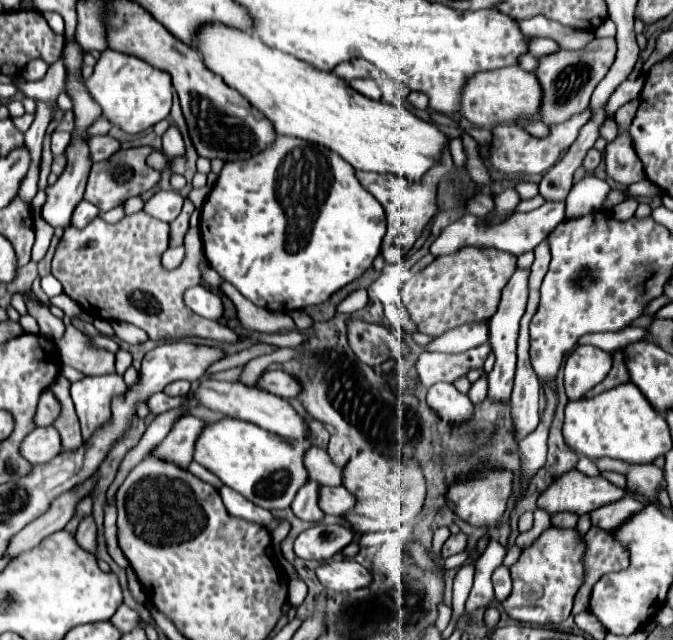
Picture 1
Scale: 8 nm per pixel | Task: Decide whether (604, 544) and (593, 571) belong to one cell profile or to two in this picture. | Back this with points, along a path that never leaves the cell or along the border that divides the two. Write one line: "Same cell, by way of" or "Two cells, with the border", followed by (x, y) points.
Same cell, by way of (600, 558)

